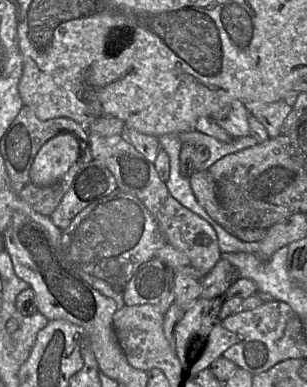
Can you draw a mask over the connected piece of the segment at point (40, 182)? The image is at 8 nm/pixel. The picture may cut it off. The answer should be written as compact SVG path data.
M70 133L55 136L39 150L30 169L31 181L40 187L58 182L78 160L80 143Z

